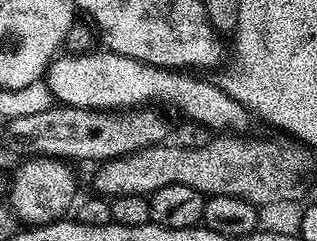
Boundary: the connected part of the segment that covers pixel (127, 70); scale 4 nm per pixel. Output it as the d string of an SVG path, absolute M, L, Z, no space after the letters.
M101 49L101 54L64 54L52 58L45 75L44 83L48 87L53 99L61 105L78 107L81 110L95 112L120 112L142 108L144 104L158 104L168 106L184 115L187 121L196 122L212 132L227 132L229 135L243 135L243 130L248 130L254 123L253 115L246 107L228 95L228 91L216 85L190 76L174 68L147 65L133 58L127 58L121 54L114 54L111 50Z

